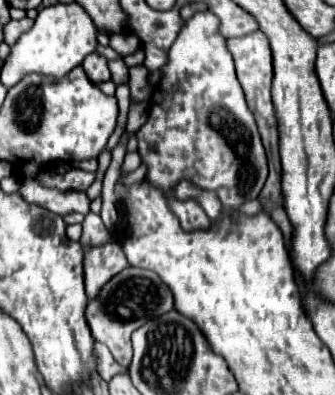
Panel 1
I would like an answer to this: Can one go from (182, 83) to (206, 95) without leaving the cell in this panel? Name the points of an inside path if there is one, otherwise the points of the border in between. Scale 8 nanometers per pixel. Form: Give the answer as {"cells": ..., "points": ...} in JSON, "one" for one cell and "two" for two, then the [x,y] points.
{"cells":"one","points":[[190,90],[203,82],[214,83]]}

